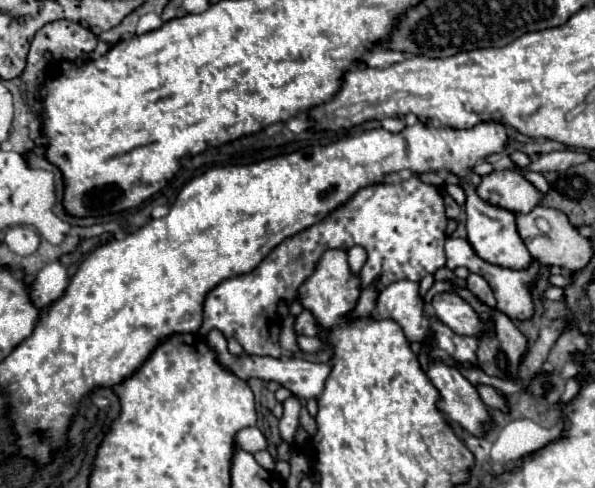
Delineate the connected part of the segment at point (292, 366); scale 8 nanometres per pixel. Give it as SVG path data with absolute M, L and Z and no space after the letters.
M211 330L209 332L207 342L213 346L213 350L217 350L219 362L225 368L233 370L233 374L237 374L239 378L249 380L249 378L257 376L257 378L263 378L263 380L277 380L281 386L289 388L301 400L309 400L309 398L321 396L321 390L325 388L325 380L327 380L329 370L331 370L331 364L329 362L309 362L309 360L301 360L301 358L281 360L281 358L261 358L261 356L247 356L247 354L241 356L241 358L233 358L227 352L227 340L225 340L225 336L221 332L217 332L217 330Z

